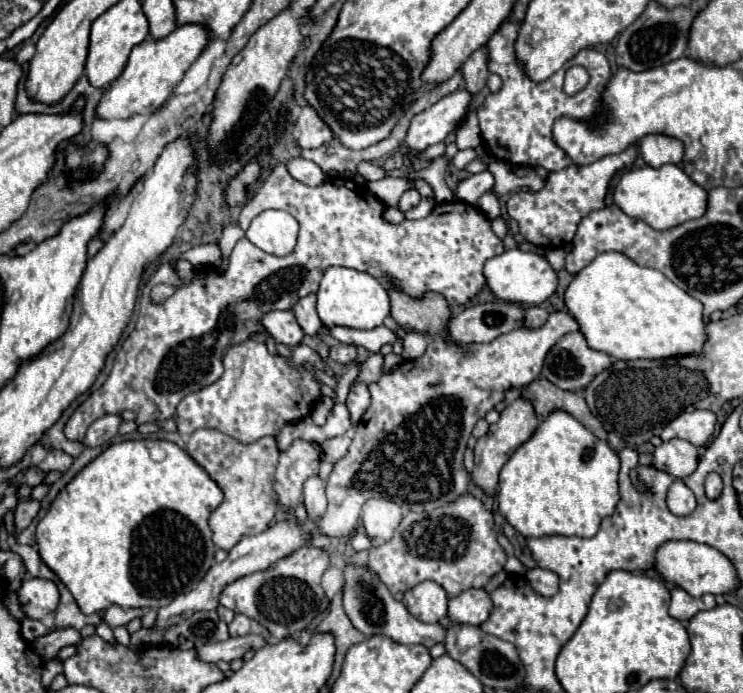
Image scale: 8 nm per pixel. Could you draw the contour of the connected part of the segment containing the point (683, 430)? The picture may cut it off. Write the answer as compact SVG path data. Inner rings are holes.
M710 410L682 412L672 422L668 422L668 426L660 434L660 438L662 440L684 438L684 440L688 440L694 446L702 446L712 436L714 426L716 426L716 416Z

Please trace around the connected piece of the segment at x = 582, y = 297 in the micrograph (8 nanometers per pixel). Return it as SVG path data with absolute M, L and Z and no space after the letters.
M604 252L596 256L584 270L580 270L566 290L566 306L580 324L580 332L586 336L588 346L610 354L614 360L658 360L672 356L698 354L706 344L702 302L682 292L662 272L646 266L638 266L620 252Z

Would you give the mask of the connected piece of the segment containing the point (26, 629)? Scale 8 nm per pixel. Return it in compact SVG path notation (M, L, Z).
M24 618L22 620L22 636L28 642L34 642L36 638L42 638L46 634L50 634L54 628L44 626L40 620L32 620L32 618Z

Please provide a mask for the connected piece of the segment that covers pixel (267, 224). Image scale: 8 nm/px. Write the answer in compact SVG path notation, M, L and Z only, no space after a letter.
M266 210L252 220L246 238L272 256L288 256L296 248L298 224L284 210Z

